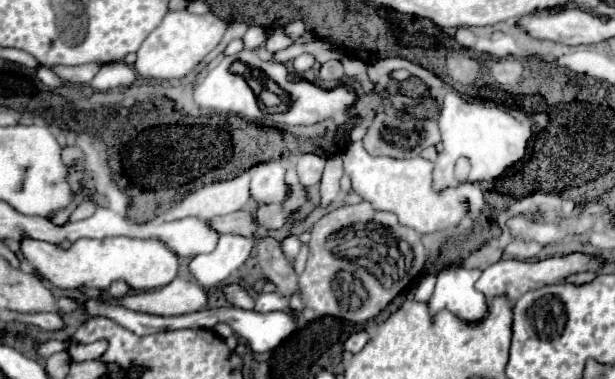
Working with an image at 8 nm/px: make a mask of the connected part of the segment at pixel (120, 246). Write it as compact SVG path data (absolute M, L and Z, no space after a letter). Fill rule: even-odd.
M124 236L112 238L80 238L70 248L62 248L52 242L22 238L20 252L34 266L34 270L52 286L76 290L76 288L108 288L116 280L124 280L132 290L156 290L172 282L178 276L178 256L158 240L136 240Z

